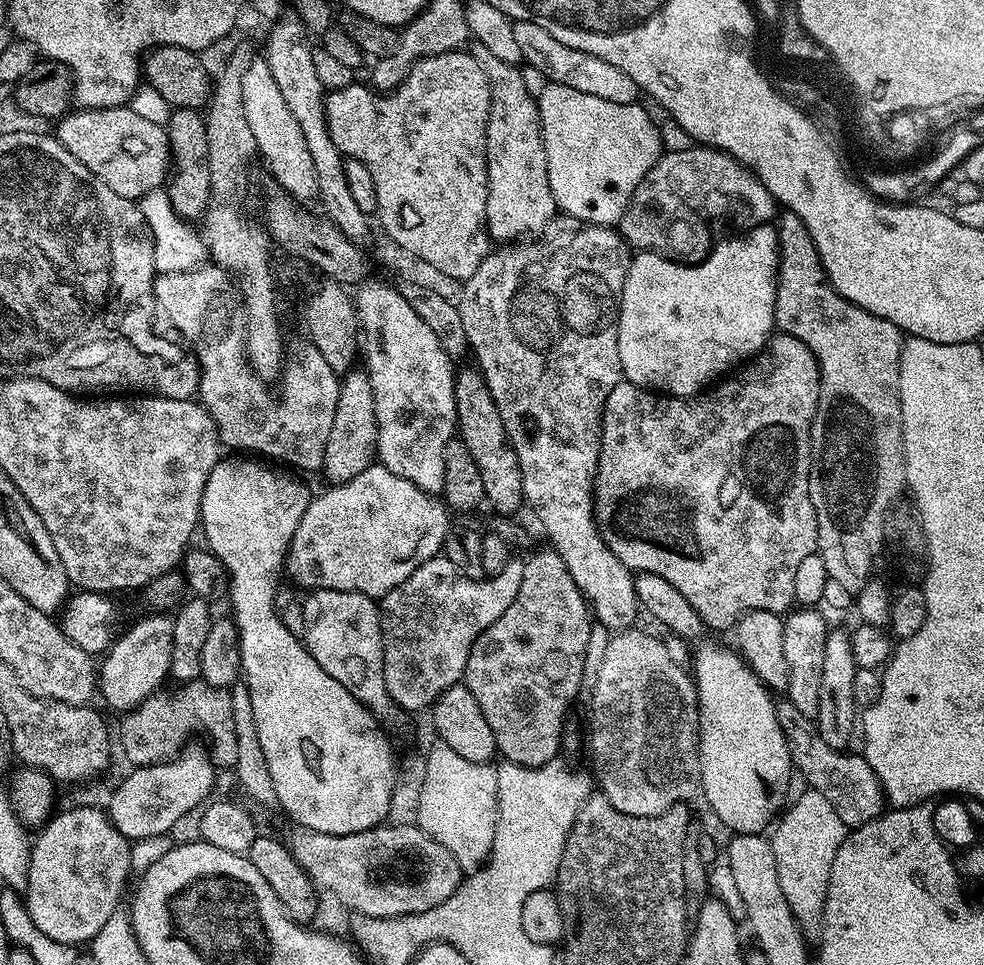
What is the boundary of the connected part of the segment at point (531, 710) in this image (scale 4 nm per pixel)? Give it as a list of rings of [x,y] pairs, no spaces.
[[[548,546],[538,551],[533,551],[524,560],[522,586],[518,586],[518,598],[510,602],[510,610],[506,610],[506,614],[502,614],[502,618],[498,618],[498,622],[474,642],[462,681],[470,694],[474,694],[478,706],[482,706],[490,730],[494,730],[497,753],[501,757],[504,755],[507,763],[527,768],[548,764],[561,755],[564,719],[568,716],[568,707],[582,692],[586,648],[594,623],[588,601],[580,593],[580,587],[566,570],[559,554]]]

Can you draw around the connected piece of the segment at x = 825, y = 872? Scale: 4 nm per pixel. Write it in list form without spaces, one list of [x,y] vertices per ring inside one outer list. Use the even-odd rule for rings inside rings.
[[[811,788],[805,791],[781,815],[770,839],[774,862],[778,862],[778,882],[782,882],[782,894],[786,894],[786,902],[790,902],[790,910],[800,927],[806,930],[807,939],[816,942],[820,938],[822,913],[829,890],[834,855],[845,840],[848,827],[843,824],[824,795]]]

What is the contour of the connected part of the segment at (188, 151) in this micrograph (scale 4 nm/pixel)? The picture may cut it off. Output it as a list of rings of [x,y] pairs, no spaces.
[[[172,108],[168,114],[166,125],[168,134],[168,149],[172,152],[170,161],[174,171],[166,184],[169,201],[179,216],[189,222],[196,222],[208,211],[208,199],[212,193],[210,186],[210,170],[208,169],[208,143],[206,142],[206,120],[195,108]]]

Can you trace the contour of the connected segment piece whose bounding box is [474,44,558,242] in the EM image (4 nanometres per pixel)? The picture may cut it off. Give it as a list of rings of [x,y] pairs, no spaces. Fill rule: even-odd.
[[[476,44],[474,48],[476,61],[486,70],[490,82],[490,114],[486,142],[488,143],[488,193],[486,194],[486,218],[488,234],[496,242],[516,242],[521,238],[532,238],[544,231],[552,223],[558,209],[554,194],[550,194],[550,178],[546,166],[546,146],[540,129],[540,112],[536,109],[536,96],[528,89],[521,70],[515,64],[502,62],[494,58],[486,46]]]

